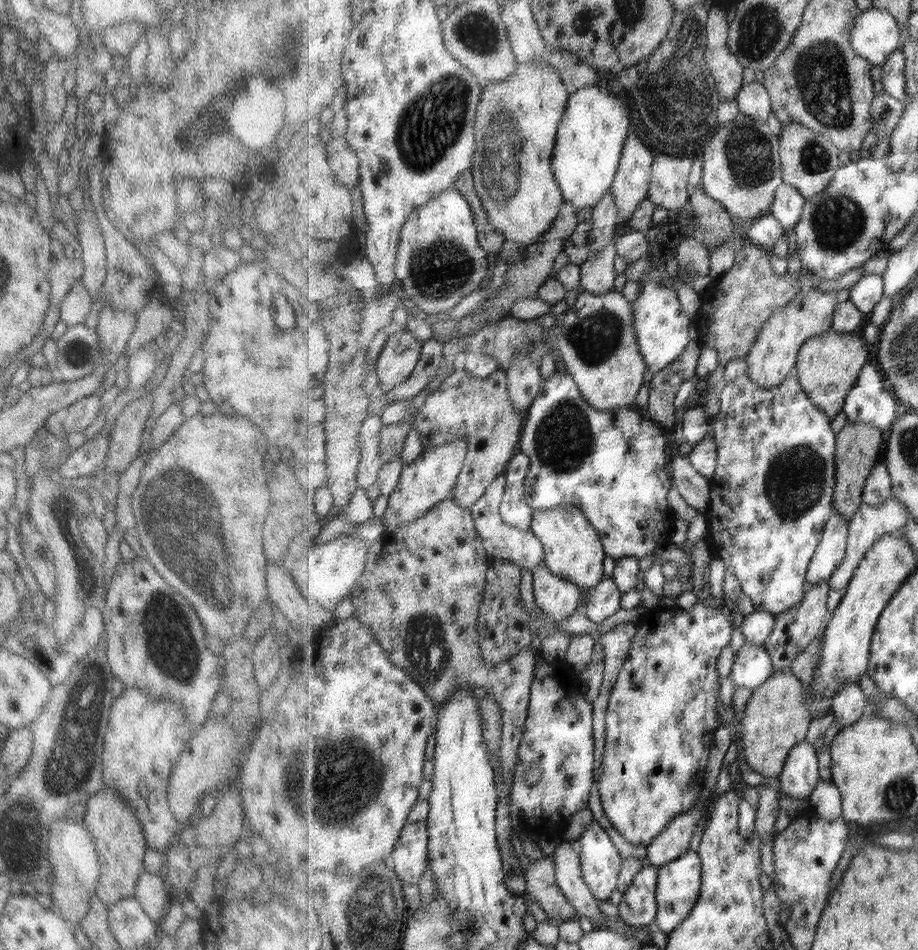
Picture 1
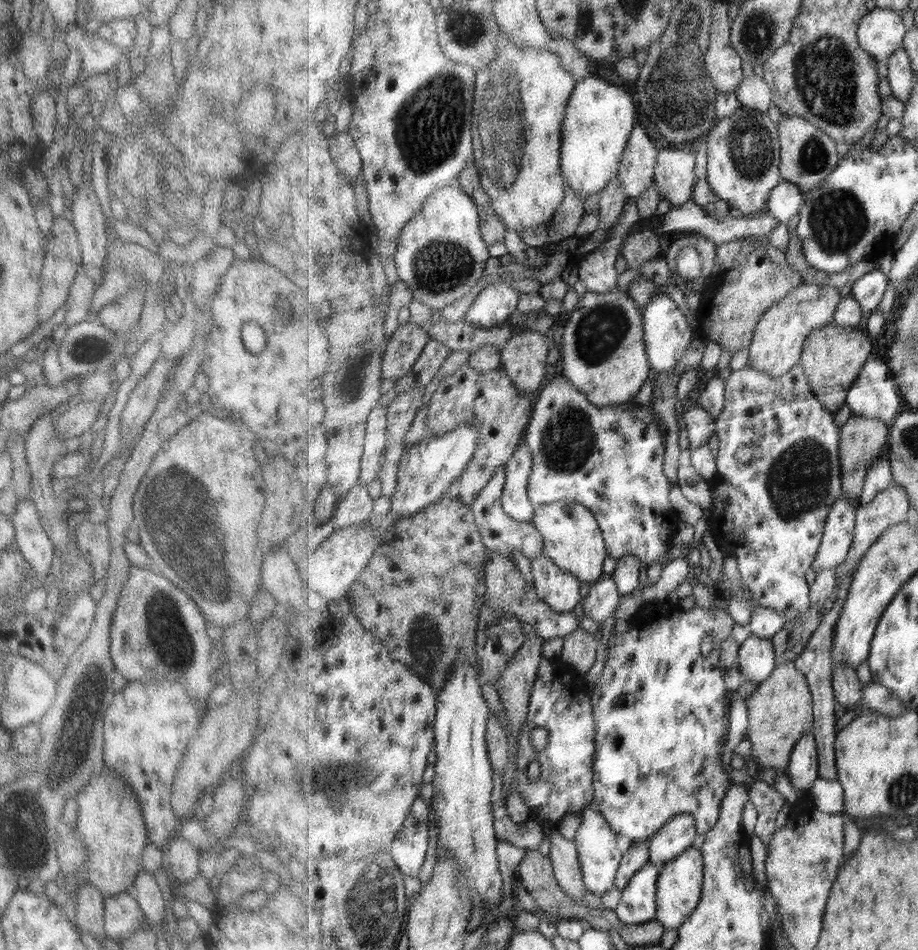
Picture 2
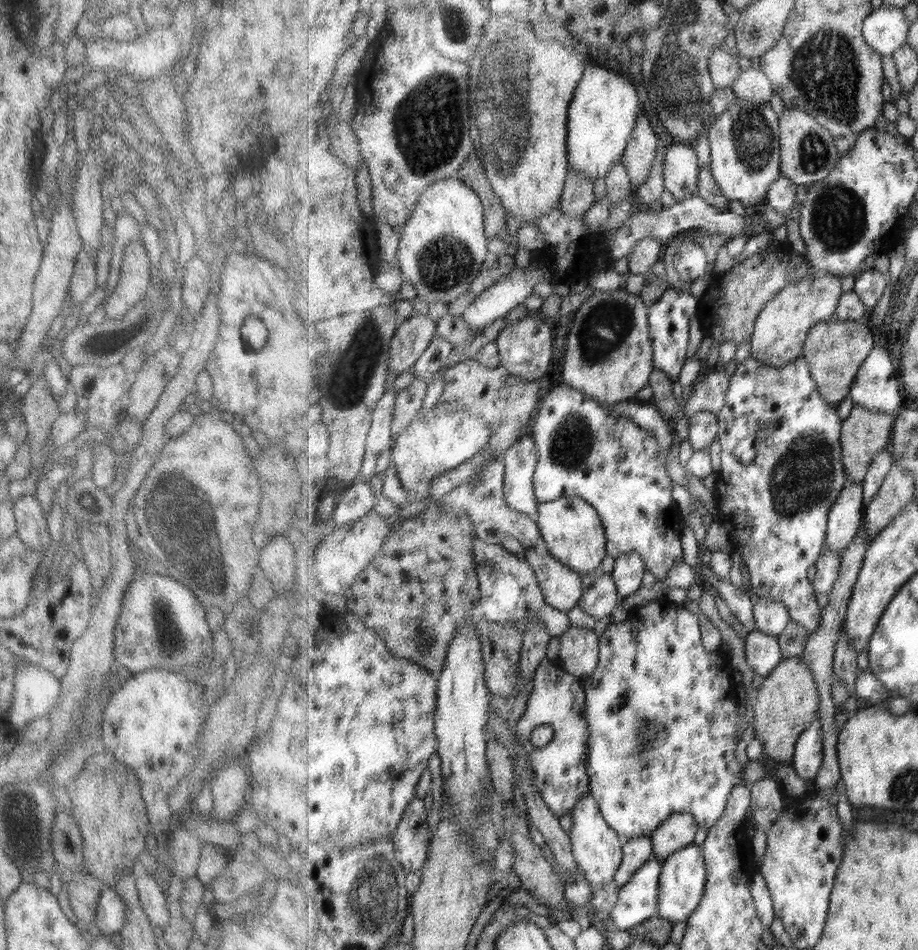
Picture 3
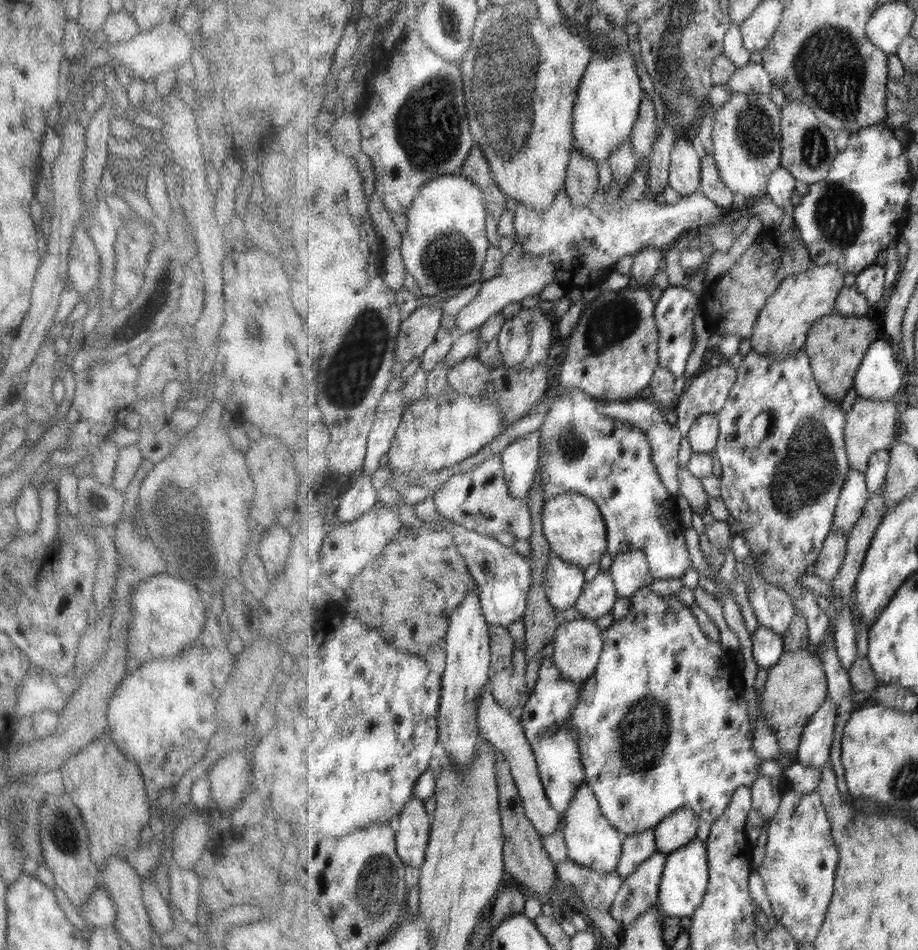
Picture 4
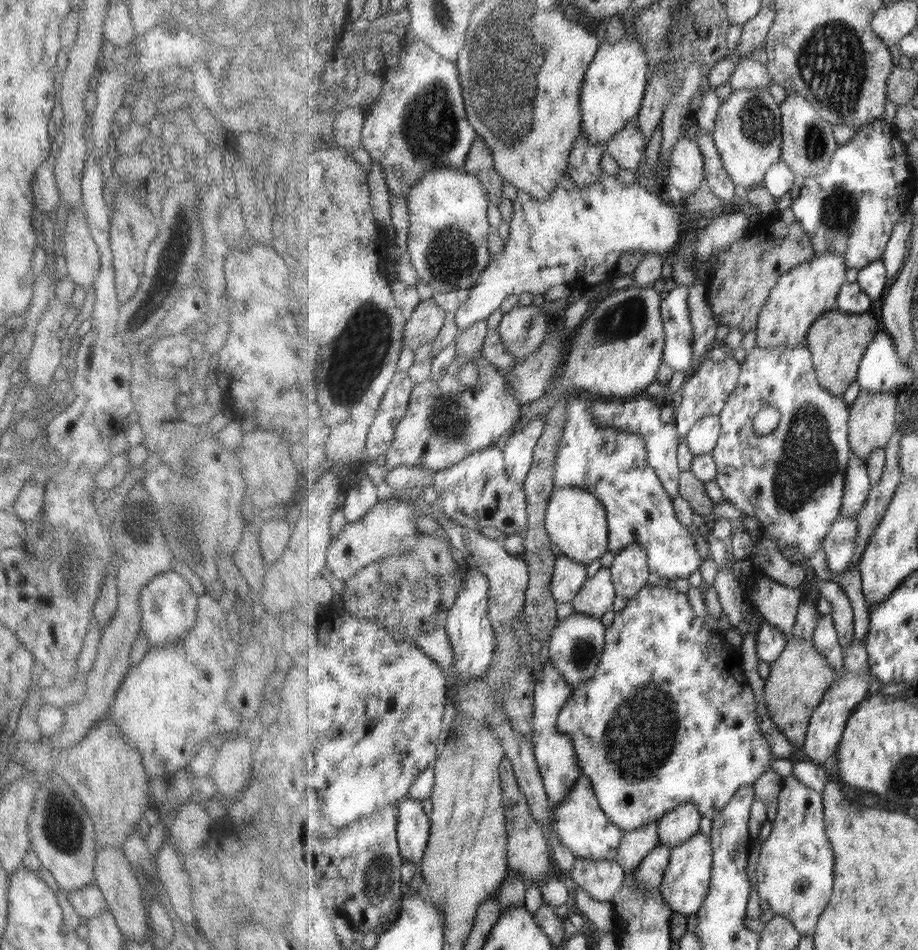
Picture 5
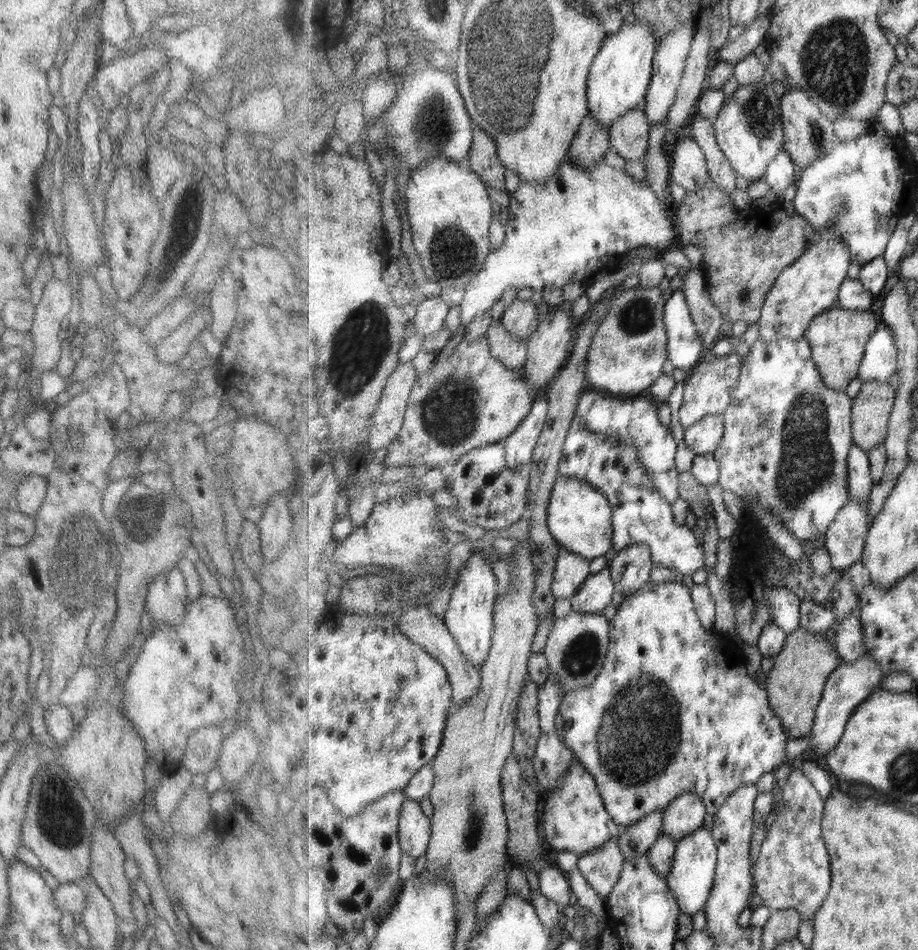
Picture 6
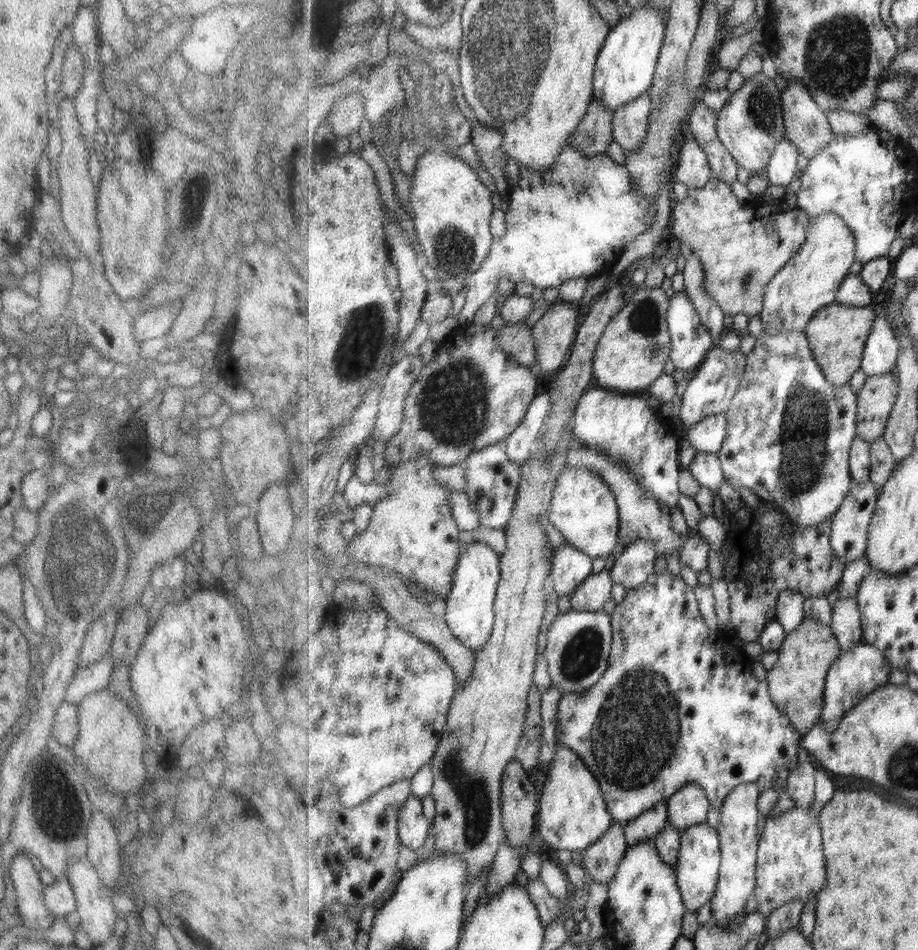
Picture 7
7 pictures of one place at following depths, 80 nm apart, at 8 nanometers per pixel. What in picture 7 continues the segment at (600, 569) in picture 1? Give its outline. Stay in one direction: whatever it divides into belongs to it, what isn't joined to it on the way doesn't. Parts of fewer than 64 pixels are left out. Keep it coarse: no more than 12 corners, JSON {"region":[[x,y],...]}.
{"region":[[565,468],[548,520],[591,558],[620,542],[620,510],[594,471]]}

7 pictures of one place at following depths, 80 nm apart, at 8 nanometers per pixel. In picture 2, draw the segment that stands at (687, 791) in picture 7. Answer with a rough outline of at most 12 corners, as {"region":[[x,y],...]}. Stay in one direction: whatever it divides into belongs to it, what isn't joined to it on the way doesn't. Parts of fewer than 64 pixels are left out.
{"region":[[692,814],[673,817],[650,843],[658,866],[689,850],[699,830]]}

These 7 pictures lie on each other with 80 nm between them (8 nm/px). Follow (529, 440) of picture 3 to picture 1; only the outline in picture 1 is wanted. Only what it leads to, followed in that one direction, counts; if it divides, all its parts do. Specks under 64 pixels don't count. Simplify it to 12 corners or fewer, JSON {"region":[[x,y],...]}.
{"region":[[531,458],[509,462],[500,513],[506,524],[530,530],[536,511],[526,500]]}

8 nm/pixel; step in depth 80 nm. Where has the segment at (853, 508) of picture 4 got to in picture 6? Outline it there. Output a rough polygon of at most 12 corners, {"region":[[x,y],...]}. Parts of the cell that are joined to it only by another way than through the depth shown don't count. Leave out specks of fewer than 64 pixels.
{"region":[[854,444],[848,466],[850,500],[869,496],[876,482],[868,451]]}

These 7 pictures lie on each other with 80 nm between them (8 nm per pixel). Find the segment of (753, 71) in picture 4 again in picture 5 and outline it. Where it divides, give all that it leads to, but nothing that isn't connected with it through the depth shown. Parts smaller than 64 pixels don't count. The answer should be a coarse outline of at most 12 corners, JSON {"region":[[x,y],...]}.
{"region":[[739,61],[730,83],[734,90],[768,88],[766,65]]}

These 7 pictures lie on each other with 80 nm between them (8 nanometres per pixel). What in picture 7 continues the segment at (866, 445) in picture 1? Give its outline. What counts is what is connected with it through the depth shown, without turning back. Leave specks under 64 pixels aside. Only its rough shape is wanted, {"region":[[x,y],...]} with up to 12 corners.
{"region":[[896,366],[866,377],[859,392],[857,434],[884,436],[898,401]]}

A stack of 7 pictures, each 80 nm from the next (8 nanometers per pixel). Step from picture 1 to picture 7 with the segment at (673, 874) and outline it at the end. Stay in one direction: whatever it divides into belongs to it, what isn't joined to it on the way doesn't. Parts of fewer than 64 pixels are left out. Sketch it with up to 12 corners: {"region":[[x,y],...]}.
{"region":[[706,822],[681,835],[675,866],[688,911],[710,902],[722,850]]}

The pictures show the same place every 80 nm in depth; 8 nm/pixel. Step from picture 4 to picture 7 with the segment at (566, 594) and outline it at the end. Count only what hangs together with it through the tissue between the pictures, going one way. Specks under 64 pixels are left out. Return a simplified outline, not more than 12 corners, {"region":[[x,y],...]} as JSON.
{"region":[[574,546],[555,549],[550,587],[570,596],[593,574],[593,558]]}

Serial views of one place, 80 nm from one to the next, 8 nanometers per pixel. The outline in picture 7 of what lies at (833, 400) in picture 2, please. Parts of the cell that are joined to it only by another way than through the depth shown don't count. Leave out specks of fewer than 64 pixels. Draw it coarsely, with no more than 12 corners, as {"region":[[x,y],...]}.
{"region":[[835,302],[804,331],[828,381],[862,365],[873,308]]}

